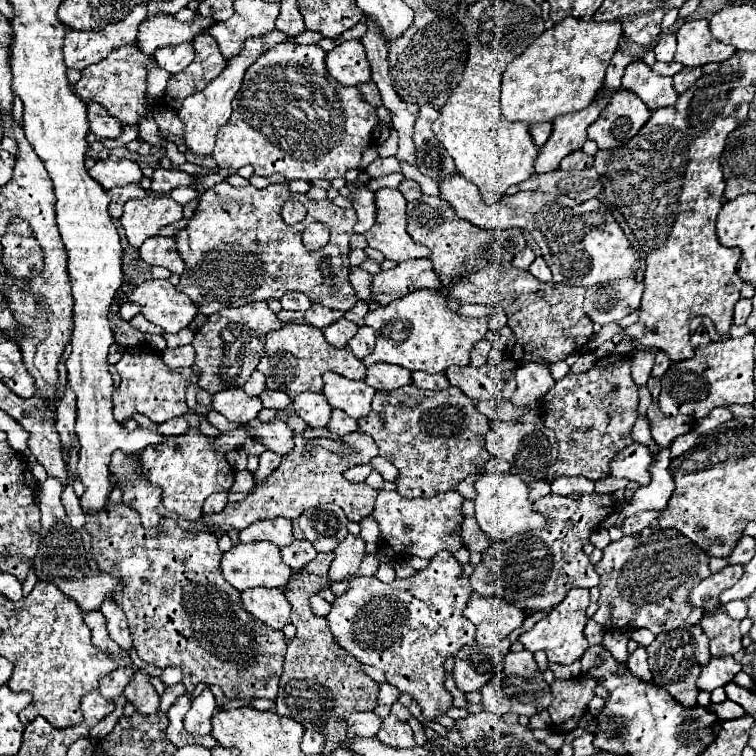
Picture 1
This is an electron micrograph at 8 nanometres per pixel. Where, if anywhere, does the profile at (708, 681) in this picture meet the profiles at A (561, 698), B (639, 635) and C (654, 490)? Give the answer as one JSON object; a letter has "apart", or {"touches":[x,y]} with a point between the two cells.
{"A":"apart","B":"apart","C":"apart"}

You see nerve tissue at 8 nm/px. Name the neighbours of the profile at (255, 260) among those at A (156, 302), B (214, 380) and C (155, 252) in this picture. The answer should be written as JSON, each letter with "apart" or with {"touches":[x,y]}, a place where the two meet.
{"A":{"touches":[187,297]},"B":{"touches":[236,306]},"C":{"touches":[179,255]}}

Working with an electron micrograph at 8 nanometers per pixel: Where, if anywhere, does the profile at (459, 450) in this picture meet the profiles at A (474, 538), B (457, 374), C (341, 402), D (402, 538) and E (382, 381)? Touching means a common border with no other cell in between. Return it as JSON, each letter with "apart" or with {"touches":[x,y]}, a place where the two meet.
{"A":"apart","B":{"touches":[463,393]},"C":{"touches":[370,409]},"D":{"touches":[423,497]},"E":{"touches":[394,389]}}

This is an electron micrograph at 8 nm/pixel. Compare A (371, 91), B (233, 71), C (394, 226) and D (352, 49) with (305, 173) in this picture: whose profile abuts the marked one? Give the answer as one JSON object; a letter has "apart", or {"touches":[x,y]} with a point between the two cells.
{"A":{"touches":[364,98]},"B":{"touches":[239,88]},"C":"apart","D":{"touches":[335,78]}}

